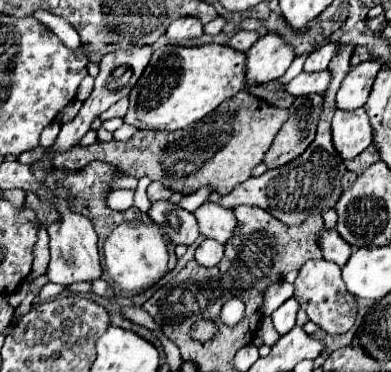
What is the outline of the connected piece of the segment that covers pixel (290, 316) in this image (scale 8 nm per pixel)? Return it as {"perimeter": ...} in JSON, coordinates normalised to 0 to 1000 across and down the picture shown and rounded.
{"perimeter":[[[739,801],[729,806],[698,844],[693,844],[693,860],[698,860],[698,876],[714,898],[734,898],[749,876],[754,876],[754,855],[760,855],[760,833],[765,833],[765,812],[754,801]]]}

